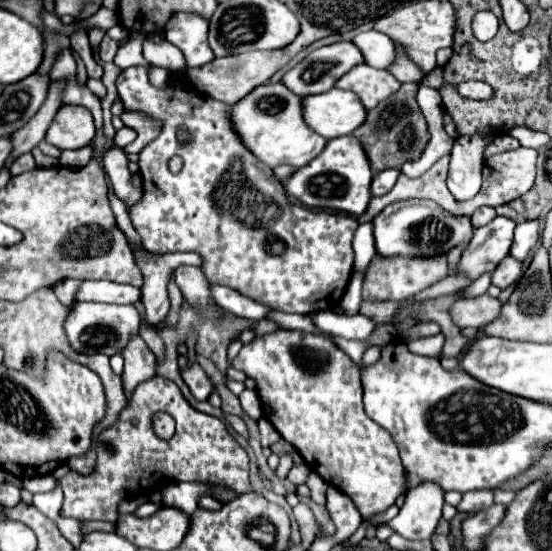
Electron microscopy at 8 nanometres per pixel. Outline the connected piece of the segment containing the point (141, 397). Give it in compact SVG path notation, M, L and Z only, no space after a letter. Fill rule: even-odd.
M156 376L148 382L138 384L138 388L132 392L130 402L126 404L124 412L120 412L120 420L100 432L98 442L96 442L96 468L88 476L82 476L82 474L76 474L74 470L70 470L64 478L60 478L60 486L64 492L62 512L68 514L70 518L78 518L78 520L102 520L102 522L116 524L120 500L146 496L154 488L160 488L162 484L170 484L170 482L202 482L202 484L212 484L212 486L224 486L224 488L232 488L232 492L236 492L236 496L242 496L242 494L254 490L250 486L248 454L228 434L224 422L214 416L194 410L184 400L182 392L178 390L178 386L172 380ZM156 412L168 412L176 420L176 434L168 442L160 440L152 430L152 414L156 414Z

